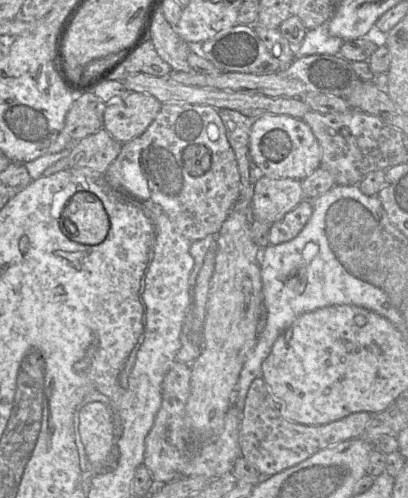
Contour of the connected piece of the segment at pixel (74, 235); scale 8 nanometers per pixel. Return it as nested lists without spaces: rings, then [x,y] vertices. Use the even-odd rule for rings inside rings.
[[[91,192],[74,193],[66,202],[59,222],[69,239],[85,245],[102,243],[110,228],[101,200]]]

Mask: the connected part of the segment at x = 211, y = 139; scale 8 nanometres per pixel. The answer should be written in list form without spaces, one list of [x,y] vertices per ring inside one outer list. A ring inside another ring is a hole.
[[[179,103],[163,104],[146,131],[122,145],[119,155],[108,167],[105,179],[120,197],[130,195],[140,201],[150,199],[192,243],[218,234],[234,209],[241,183],[238,162],[218,109],[209,105]]]

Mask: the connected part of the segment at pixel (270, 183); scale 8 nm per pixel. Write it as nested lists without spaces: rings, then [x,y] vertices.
[[[260,176],[250,207],[252,221],[274,224],[305,200],[301,180]]]

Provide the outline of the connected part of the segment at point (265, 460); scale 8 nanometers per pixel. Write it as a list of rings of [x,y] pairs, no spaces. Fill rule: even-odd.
[[[262,377],[255,379],[248,391],[240,428],[241,453],[261,475],[268,477],[293,467],[315,453],[345,440],[362,435],[372,414],[356,412],[324,425],[303,425],[286,419],[267,383]]]

